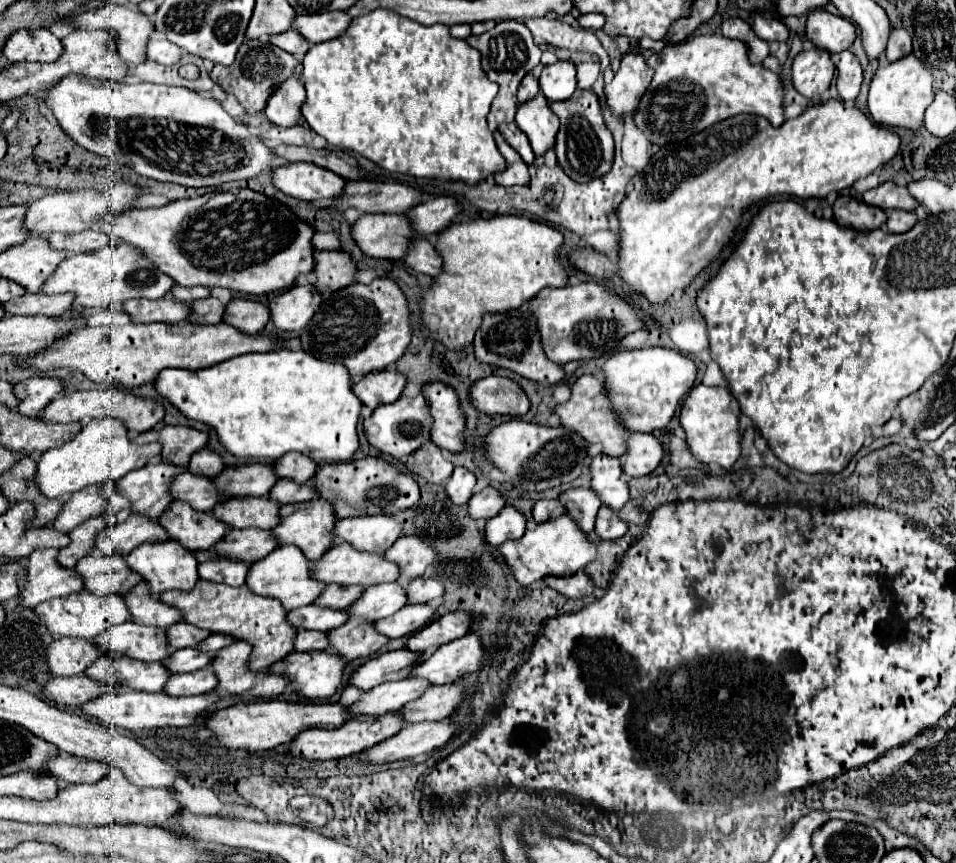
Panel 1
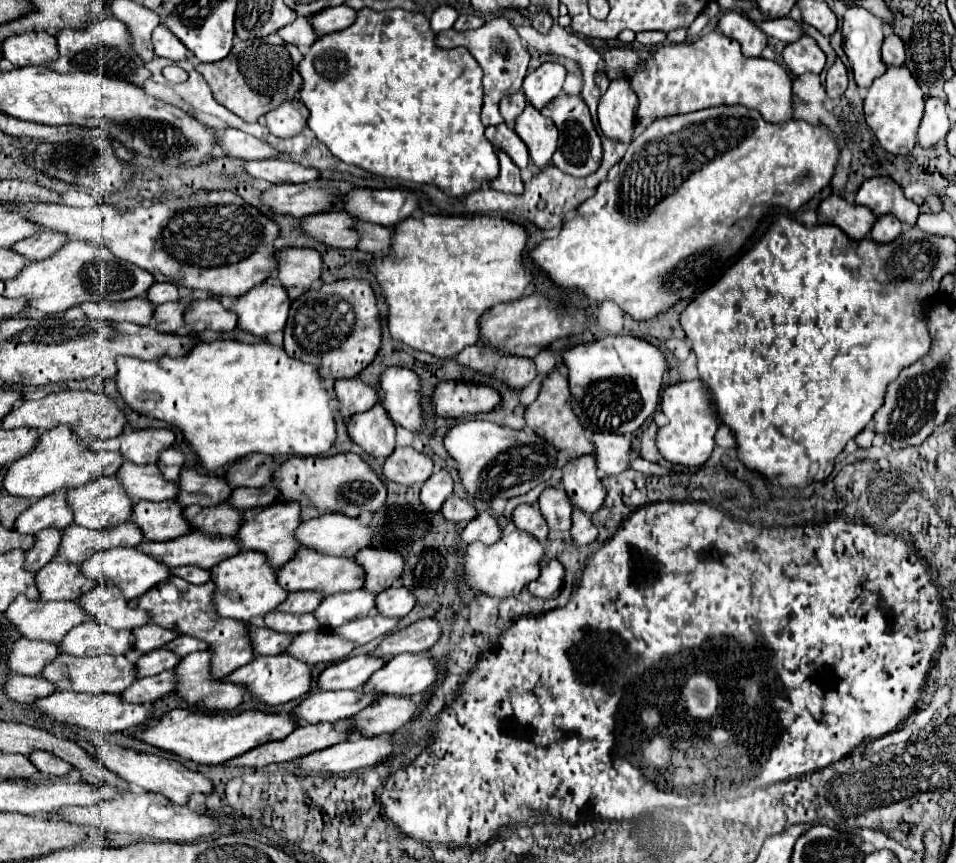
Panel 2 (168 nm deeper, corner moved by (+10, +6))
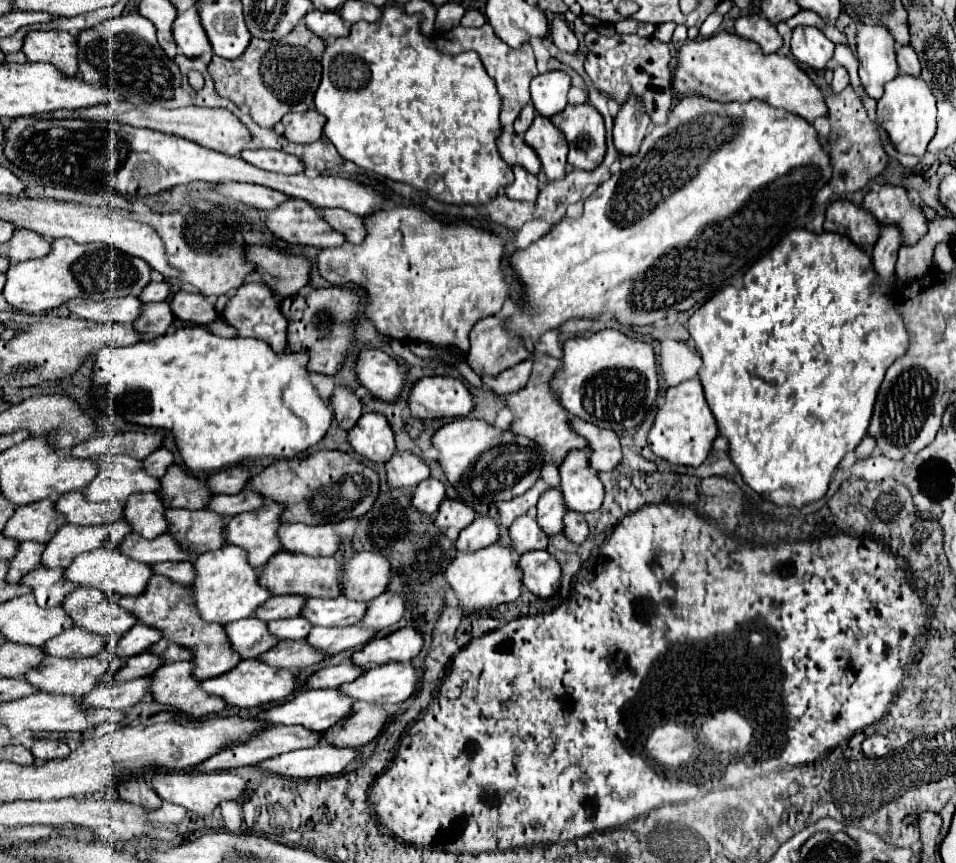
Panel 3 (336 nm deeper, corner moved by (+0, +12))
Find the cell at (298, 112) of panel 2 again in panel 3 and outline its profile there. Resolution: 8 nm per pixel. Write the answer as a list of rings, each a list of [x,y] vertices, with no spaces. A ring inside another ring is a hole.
[[[315,110],[289,112],[283,116],[281,122],[285,126],[285,136],[297,144],[309,144],[319,140],[325,126],[323,114],[317,114]]]

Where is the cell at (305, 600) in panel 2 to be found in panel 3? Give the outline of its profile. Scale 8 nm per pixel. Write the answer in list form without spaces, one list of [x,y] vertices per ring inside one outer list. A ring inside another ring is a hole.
[[[275,596],[271,598],[271,602],[267,602],[267,606],[263,606],[263,610],[257,610],[255,616],[269,622],[275,618],[293,618],[299,616],[303,606],[305,606],[307,598],[305,596]]]

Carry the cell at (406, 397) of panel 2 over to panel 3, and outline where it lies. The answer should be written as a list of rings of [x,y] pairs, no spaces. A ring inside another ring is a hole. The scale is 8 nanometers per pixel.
[[[363,350],[359,354],[357,376],[371,396],[391,404],[399,400],[407,382],[407,372],[399,362],[381,350]]]

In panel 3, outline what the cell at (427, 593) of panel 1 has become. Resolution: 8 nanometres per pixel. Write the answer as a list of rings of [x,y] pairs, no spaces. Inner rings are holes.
[[[387,590],[369,602],[367,614],[363,618],[363,626],[375,626],[375,630],[393,626],[401,620],[401,616],[405,614],[405,608],[407,608],[405,596]]]

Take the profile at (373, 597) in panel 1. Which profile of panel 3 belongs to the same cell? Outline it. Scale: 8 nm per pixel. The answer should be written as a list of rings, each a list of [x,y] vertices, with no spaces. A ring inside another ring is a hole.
[[[347,596],[339,598],[309,598],[303,616],[313,626],[351,626],[361,622],[367,612],[365,602],[355,602]]]

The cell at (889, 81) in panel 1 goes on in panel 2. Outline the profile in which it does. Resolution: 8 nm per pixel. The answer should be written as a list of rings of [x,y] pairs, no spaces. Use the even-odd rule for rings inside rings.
[[[887,66],[887,72],[875,78],[867,90],[867,98],[863,106],[865,122],[875,132],[879,144],[887,152],[895,156],[905,156],[915,148],[915,142],[917,142],[915,136],[921,124],[923,104],[925,104],[923,90],[919,88],[917,80],[911,76],[907,66]]]

